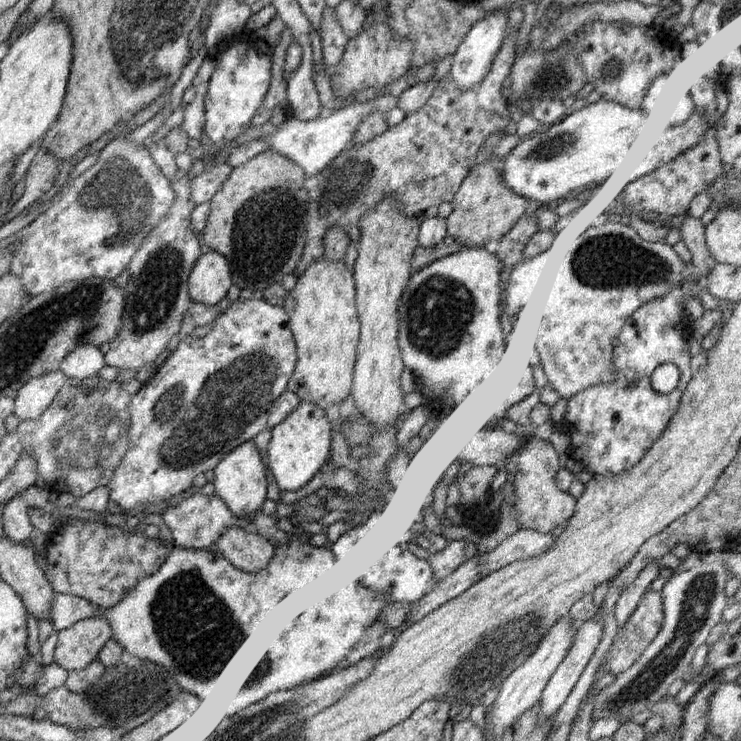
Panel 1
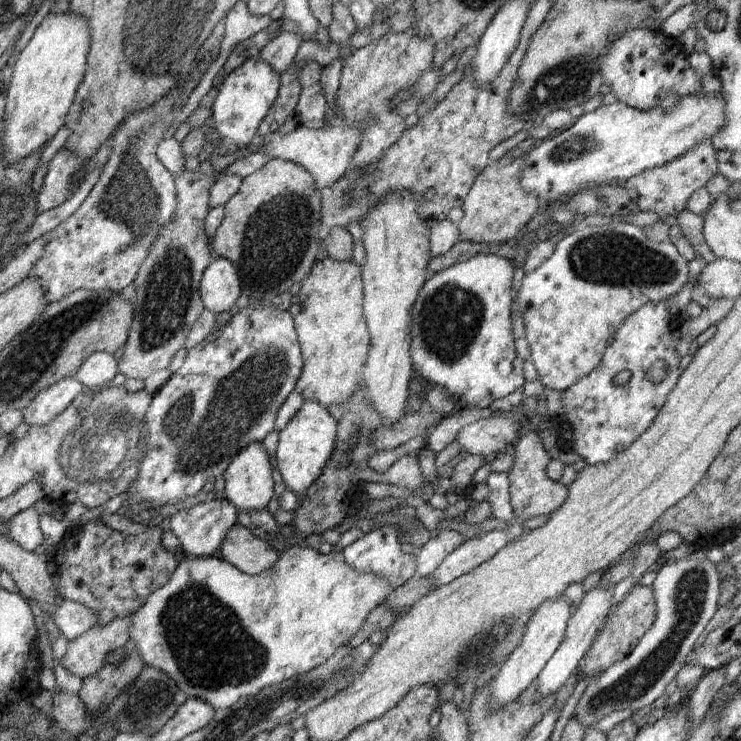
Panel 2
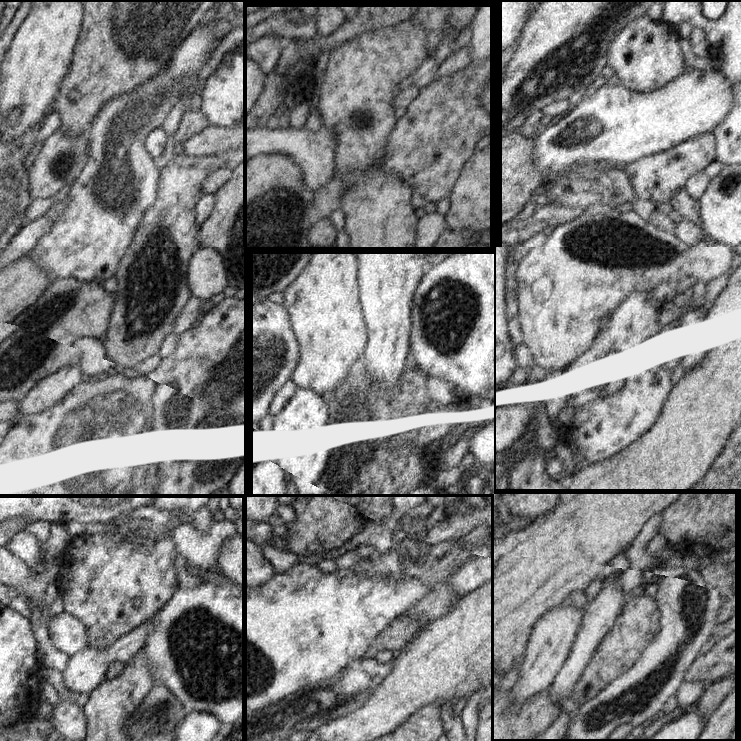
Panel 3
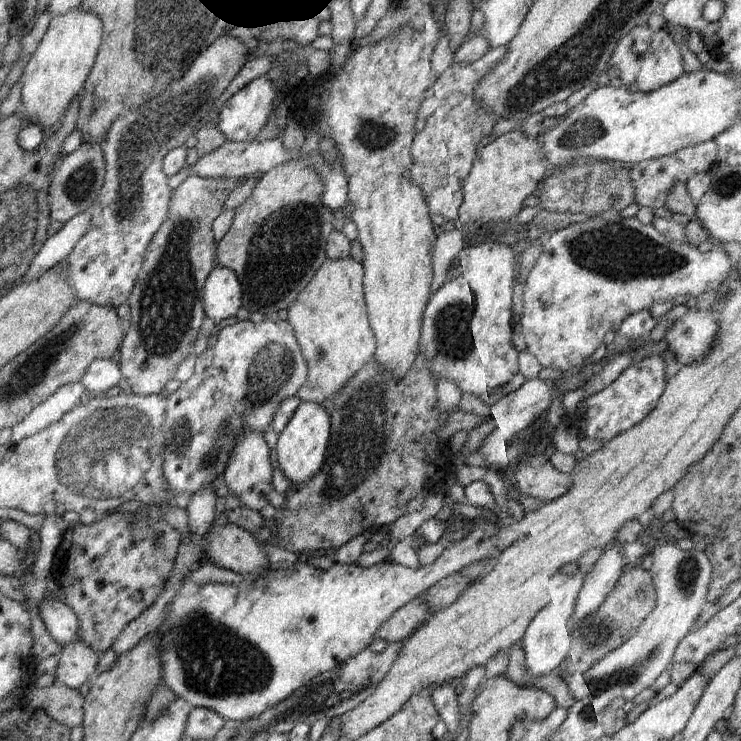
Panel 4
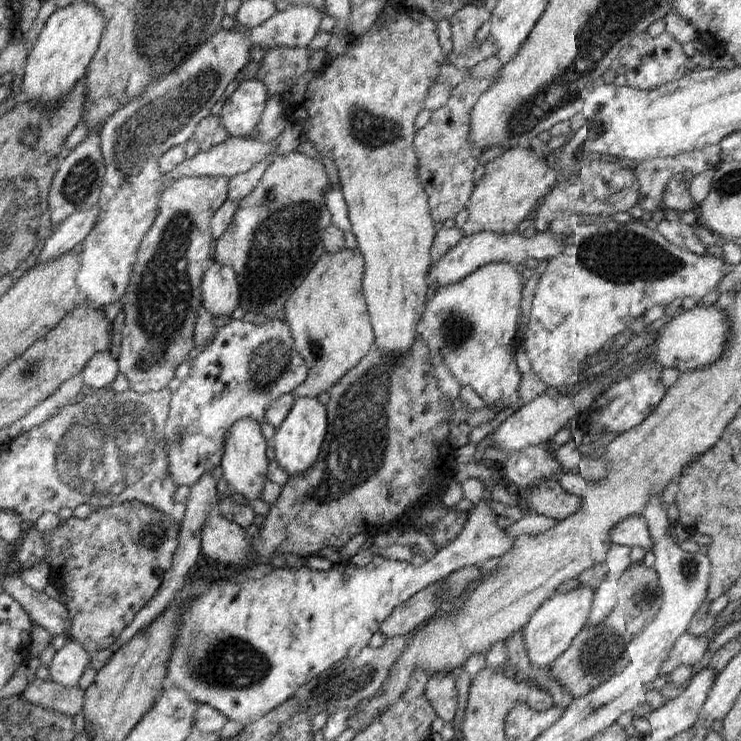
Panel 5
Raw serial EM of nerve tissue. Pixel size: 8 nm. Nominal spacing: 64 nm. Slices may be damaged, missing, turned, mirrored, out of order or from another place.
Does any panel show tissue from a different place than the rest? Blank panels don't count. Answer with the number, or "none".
none

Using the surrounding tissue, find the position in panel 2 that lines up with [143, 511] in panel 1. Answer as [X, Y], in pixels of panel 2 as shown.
[154, 519]

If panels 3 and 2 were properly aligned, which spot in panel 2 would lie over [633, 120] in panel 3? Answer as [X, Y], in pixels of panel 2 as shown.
[635, 134]

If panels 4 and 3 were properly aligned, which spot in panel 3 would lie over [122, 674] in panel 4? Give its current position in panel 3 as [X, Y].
[123, 680]

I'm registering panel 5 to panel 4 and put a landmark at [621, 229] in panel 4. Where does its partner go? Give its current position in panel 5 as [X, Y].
[623, 231]

